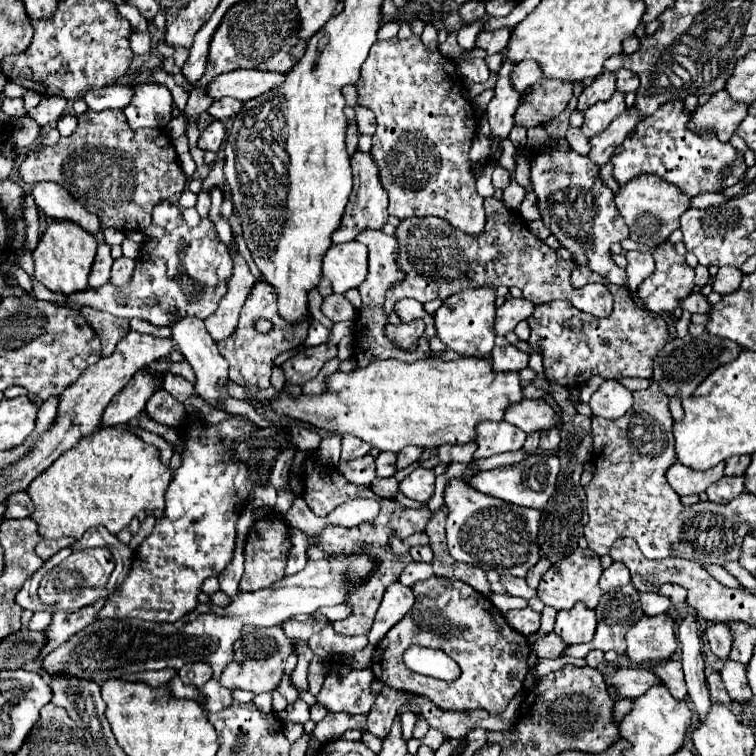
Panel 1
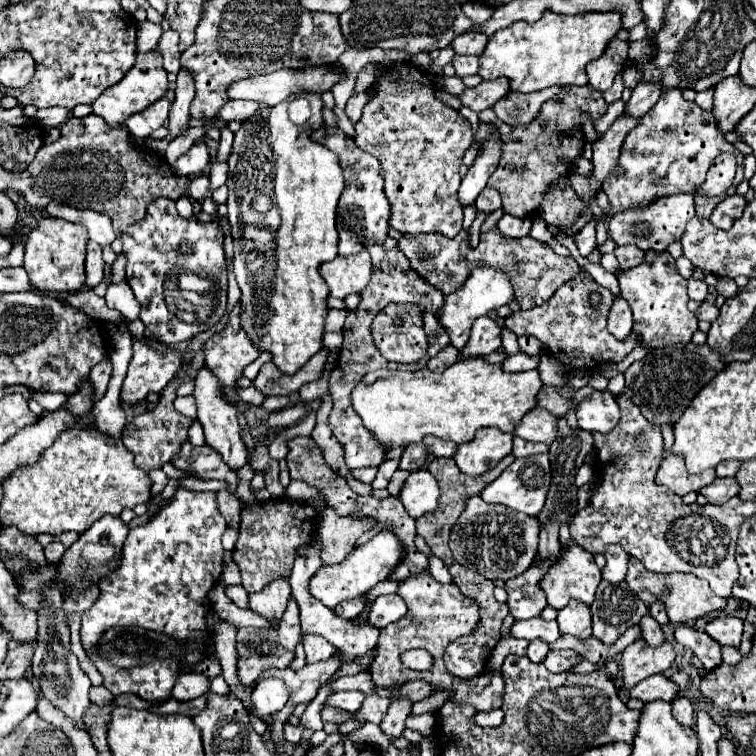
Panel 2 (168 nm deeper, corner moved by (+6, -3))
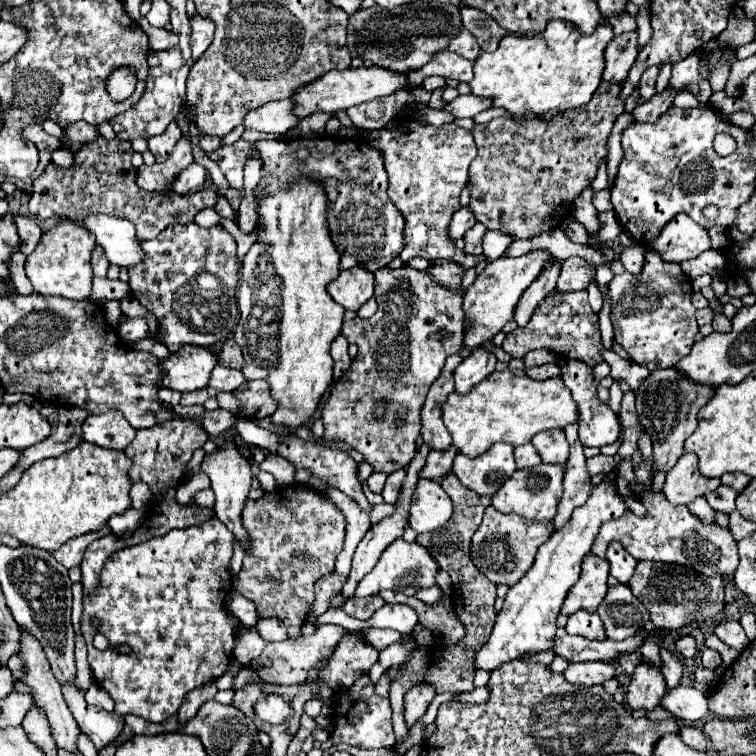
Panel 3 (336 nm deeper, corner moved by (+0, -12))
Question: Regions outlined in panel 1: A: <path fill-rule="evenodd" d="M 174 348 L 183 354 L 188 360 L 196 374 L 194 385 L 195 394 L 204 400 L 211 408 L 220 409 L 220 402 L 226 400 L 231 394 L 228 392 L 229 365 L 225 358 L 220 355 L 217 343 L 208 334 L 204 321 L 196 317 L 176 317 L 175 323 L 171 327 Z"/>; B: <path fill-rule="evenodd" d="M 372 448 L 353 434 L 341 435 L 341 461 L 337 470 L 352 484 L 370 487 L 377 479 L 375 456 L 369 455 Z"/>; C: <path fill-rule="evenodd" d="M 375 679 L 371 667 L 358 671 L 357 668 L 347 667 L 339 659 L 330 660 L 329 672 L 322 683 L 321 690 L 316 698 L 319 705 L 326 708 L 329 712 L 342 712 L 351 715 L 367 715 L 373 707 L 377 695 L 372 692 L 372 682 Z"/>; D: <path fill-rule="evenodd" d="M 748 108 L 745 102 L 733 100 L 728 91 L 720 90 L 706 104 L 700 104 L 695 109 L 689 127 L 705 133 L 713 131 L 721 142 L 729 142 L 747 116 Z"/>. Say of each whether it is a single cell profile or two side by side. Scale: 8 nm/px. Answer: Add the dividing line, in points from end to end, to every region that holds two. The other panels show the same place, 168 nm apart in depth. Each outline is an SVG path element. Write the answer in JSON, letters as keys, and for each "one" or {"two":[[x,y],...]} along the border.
{"A":"one","B":{"two":[[368,455],[354,458],[341,461]]},"C":"one","D":"one"}

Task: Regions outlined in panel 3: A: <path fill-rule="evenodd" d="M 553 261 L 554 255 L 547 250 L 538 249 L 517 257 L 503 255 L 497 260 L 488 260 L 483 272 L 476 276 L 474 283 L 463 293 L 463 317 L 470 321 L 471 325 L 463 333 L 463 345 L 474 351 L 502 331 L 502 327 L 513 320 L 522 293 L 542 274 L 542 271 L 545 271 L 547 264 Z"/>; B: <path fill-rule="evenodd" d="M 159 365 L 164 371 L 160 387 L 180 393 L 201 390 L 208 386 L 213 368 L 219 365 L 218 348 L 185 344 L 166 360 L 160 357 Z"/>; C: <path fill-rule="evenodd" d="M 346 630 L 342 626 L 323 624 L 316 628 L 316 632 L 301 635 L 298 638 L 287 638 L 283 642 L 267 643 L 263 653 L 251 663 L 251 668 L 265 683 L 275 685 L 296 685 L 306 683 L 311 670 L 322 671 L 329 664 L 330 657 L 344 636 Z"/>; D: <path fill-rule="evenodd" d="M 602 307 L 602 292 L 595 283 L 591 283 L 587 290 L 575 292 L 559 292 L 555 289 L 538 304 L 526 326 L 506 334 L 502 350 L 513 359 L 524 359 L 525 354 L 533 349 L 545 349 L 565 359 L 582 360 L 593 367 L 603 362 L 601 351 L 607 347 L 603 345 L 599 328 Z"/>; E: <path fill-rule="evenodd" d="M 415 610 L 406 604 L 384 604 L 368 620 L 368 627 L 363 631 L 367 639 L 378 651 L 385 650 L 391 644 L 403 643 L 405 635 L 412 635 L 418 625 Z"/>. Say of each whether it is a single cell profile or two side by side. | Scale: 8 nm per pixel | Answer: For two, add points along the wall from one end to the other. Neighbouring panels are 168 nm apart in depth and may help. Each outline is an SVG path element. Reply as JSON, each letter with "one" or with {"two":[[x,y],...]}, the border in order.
{"A":"one","B":"one","C":"one","D":{"two":[[588,289],[589,305],[598,315]]},"E":{"two":[[372,627],[391,628],[400,631],[404,635]]}}

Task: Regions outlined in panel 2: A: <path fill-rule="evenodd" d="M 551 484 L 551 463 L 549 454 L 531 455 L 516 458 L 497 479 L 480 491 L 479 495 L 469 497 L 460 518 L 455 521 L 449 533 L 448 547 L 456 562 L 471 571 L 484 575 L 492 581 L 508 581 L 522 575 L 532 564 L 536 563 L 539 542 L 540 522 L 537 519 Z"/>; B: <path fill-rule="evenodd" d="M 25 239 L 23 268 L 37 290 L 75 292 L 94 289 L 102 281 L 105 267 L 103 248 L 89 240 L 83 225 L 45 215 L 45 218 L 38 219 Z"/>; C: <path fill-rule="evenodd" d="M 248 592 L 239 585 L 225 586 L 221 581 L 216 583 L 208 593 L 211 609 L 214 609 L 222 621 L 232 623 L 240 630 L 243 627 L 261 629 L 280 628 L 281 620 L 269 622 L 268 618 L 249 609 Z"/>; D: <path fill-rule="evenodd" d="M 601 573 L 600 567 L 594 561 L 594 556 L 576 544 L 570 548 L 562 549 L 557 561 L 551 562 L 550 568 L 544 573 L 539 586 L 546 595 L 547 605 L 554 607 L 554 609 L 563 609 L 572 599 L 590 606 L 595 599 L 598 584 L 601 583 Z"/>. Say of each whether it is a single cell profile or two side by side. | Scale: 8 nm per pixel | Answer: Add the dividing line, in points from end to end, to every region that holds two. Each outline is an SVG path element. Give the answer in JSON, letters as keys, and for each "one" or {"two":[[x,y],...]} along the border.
{"A":{"two":[[478,496],[486,502],[503,504],[514,510],[536,516]]},"B":{"two":[[88,239],[84,256],[85,287]]},"C":{"two":[[225,586],[224,593],[235,604],[242,608],[248,608]]},"D":"one"}

